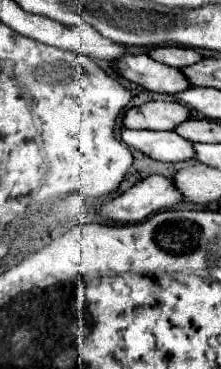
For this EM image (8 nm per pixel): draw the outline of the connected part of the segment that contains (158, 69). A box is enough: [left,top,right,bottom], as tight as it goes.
[117,54,193,94]

